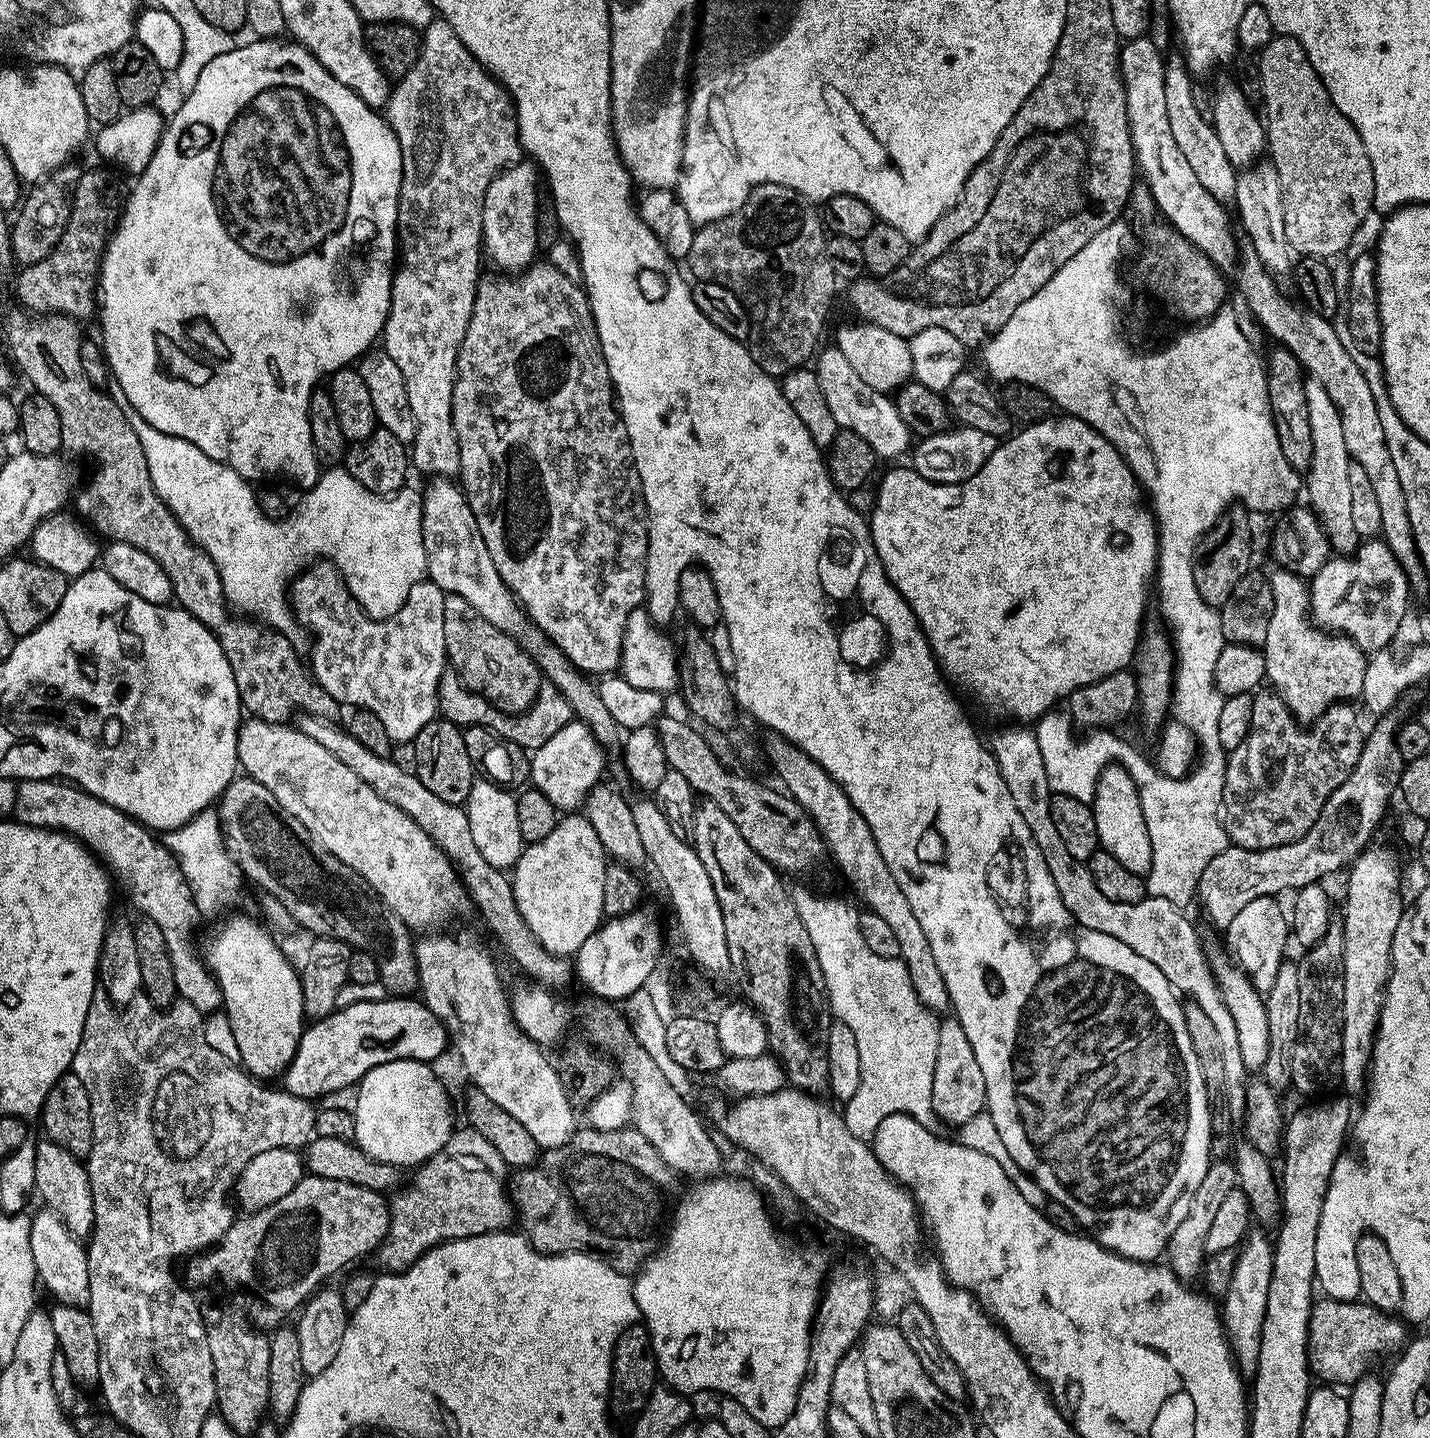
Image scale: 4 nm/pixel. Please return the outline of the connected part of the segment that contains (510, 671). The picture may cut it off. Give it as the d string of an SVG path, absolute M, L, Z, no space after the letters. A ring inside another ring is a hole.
M445 595L444 615L448 658L464 685L501 712L515 714L526 711L534 702L542 675L538 665L524 651L521 642L491 625L460 596Z

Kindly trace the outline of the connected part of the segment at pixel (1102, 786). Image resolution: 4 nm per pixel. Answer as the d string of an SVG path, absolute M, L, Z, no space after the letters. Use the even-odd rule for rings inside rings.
M1113 762L1100 771L1096 779L1096 792L1090 801L1094 822L1098 822L1100 848L1114 854L1130 874L1147 877L1154 862L1154 846L1150 846L1150 830L1146 830L1146 818L1140 805L1140 791L1134 778L1123 763Z

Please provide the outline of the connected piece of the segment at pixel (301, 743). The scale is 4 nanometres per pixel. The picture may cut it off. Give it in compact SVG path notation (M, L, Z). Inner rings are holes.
M248 718L241 723L238 734L238 758L239 767L247 776L262 782L262 786L266 786L270 794L274 794L277 805L298 818L298 822L306 826L316 843L357 871L379 894L387 908L403 924L408 925L409 929L439 929L436 928L439 924L462 915L470 908L468 889L460 879L456 865L432 841L430 834L426 834L426 830L422 830L422 826L418 826L418 822L414 822L410 814L398 810L398 806L386 802L386 798L382 798L369 784L362 782L362 778L358 778L358 774L354 774L354 770L350 770L346 762L338 762L338 758L334 758L330 750L318 746L314 738L306 738L306 734L302 734L294 726Z

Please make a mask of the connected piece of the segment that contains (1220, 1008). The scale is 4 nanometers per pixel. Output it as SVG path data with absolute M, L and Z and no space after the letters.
M1028 726L1016 727L1020 728L1004 728L994 733L990 747L996 756L1002 778L1014 797L1014 806L1018 806L1018 814L1022 814L1026 826L1030 826L1034 842L1038 842L1038 850L1042 850L1042 858L1046 858L1046 870L1050 870L1050 878L1054 878L1054 886L1058 886L1058 894L1066 910L1070 910L1072 919L1083 928L1110 934L1110 938L1126 942L1134 954L1142 954L1146 962L1154 962L1154 966L1166 974L1181 997L1189 996L1192 999L1189 1001L1195 1007L1206 1010L1206 1018L1210 1018L1222 1049L1222 1063L1226 1069L1224 1098L1228 1115L1243 1117L1247 1106L1246 1077L1249 1070L1242 1062L1242 1050L1238 1050L1238 1030L1234 1027L1234 1018L1230 1018L1230 1010L1226 1010L1226 1002L1222 1002L1220 987L1216 985L1209 957L1204 957L1204 948L1200 945L1195 926L1184 917L1181 909L1166 902L1166 898L1147 895L1142 902L1127 904L1110 902L1110 898L1098 890L1094 878L1090 878L1087 863L1070 855L1070 850L1066 850L1066 842L1062 842L1062 834L1058 834L1058 826L1054 826L1054 793L1046 778L1046 765L1042 762L1042 749L1038 746L1035 731Z

